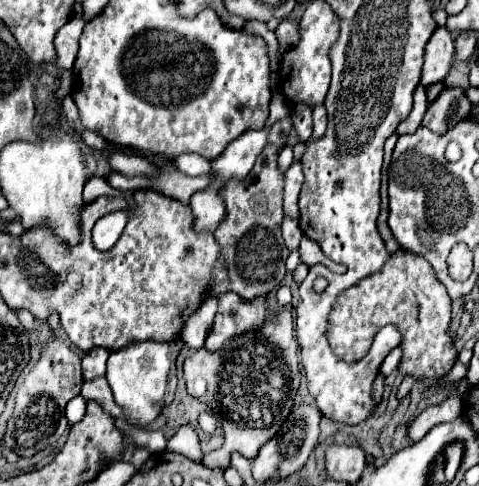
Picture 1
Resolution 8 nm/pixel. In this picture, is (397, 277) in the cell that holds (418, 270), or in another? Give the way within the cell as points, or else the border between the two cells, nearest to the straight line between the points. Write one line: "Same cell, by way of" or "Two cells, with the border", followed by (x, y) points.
Same cell, by way of (405, 284)

